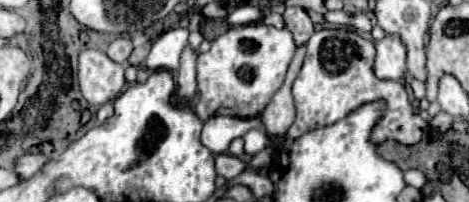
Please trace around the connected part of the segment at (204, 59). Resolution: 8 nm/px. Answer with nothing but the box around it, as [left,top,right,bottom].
[193,23,295,121]

